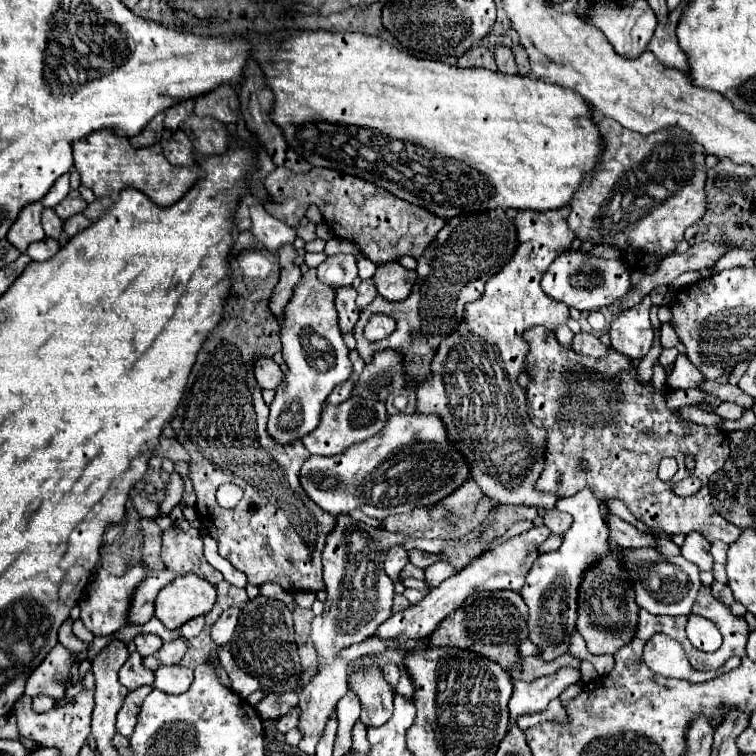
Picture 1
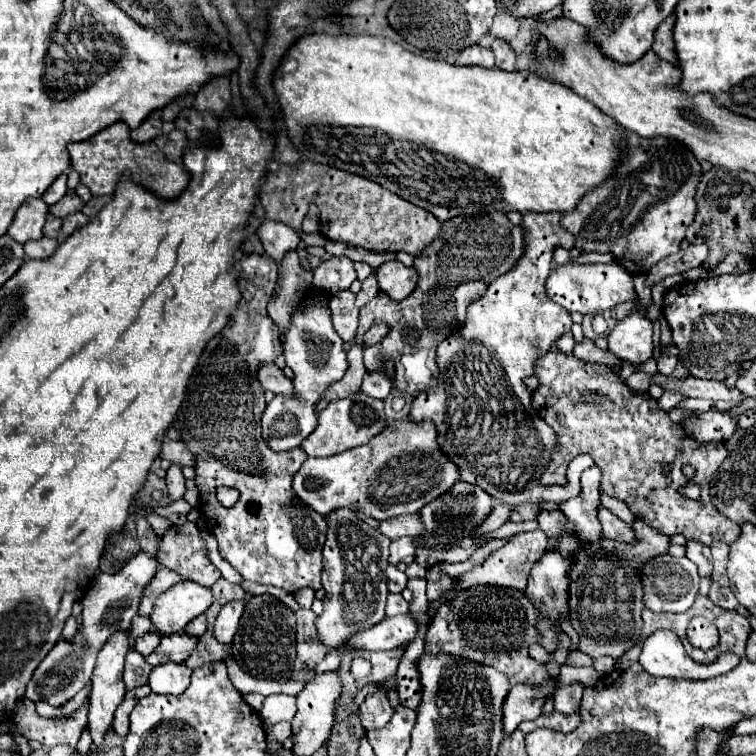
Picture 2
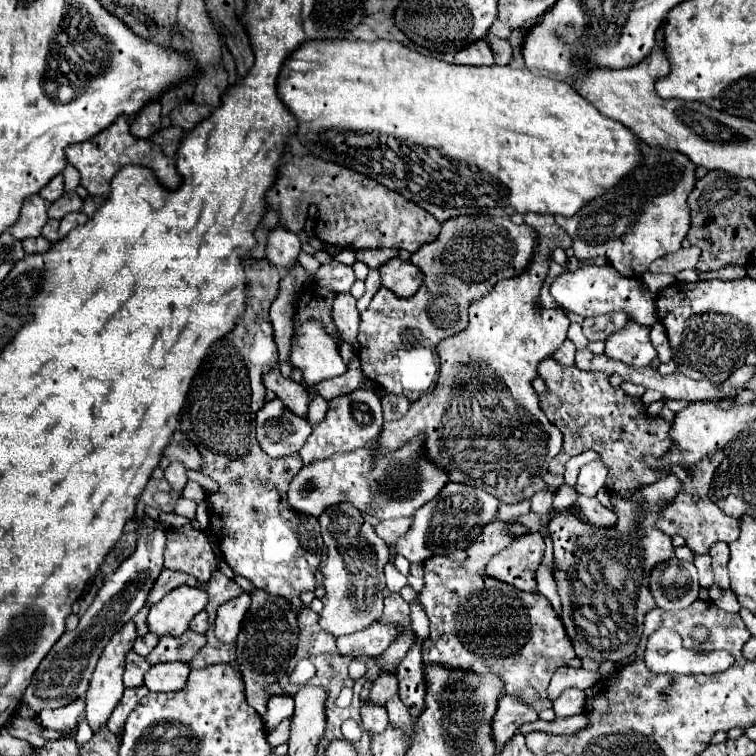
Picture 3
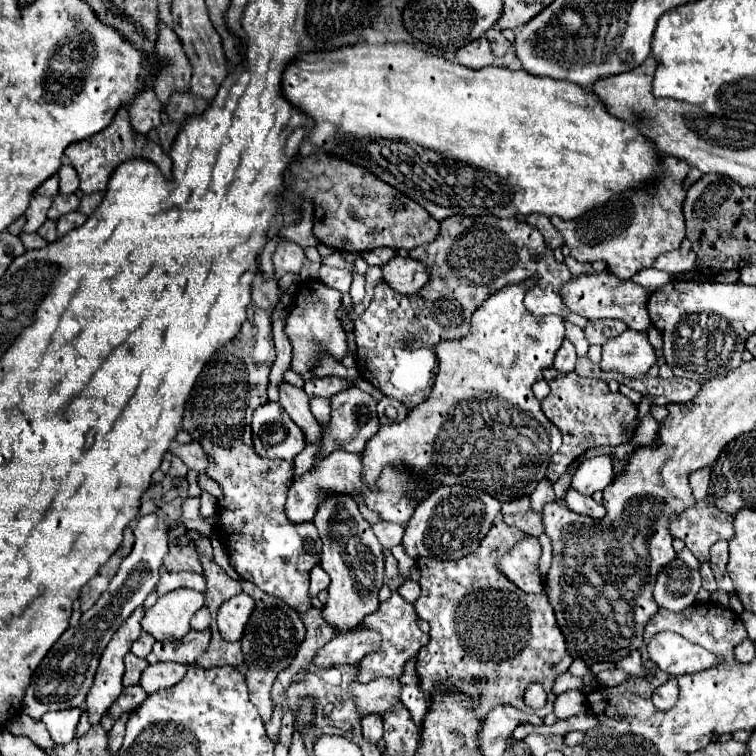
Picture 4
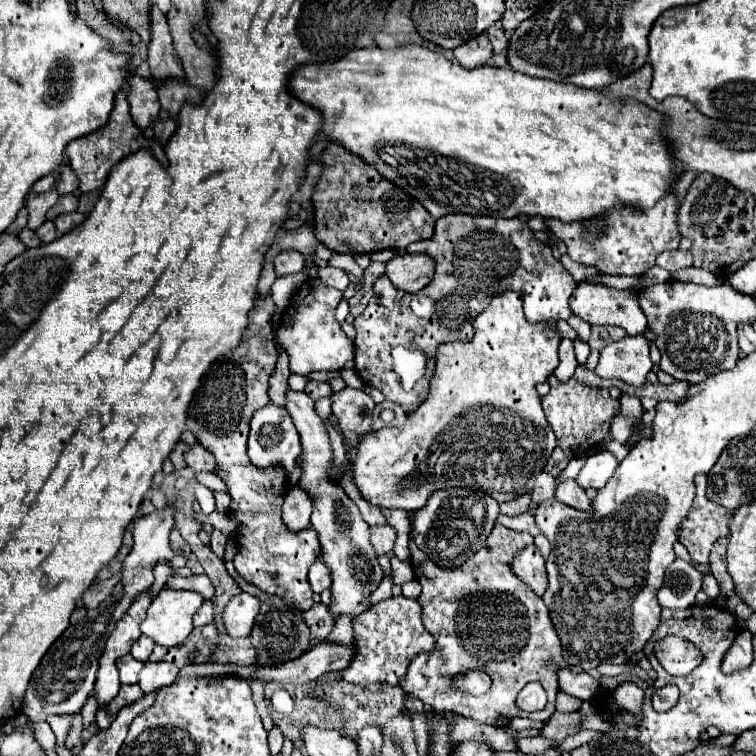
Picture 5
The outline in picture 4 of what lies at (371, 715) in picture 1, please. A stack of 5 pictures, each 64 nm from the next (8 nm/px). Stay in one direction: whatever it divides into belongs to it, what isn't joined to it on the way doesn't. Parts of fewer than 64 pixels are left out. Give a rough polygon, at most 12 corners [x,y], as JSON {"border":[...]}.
{"border":[[362,718],[364,740],[382,740],[382,718]]}

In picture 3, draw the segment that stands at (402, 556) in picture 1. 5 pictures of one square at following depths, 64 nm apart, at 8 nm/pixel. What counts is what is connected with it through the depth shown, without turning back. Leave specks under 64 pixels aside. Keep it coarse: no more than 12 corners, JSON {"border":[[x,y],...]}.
{"border":[[450,482],[414,512],[392,554],[468,550],[500,502]]}

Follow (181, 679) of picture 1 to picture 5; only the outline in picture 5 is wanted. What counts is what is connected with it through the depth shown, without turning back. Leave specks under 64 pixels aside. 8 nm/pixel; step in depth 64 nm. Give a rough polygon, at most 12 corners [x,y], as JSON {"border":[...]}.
{"border":[[146,662],[140,688],[148,694],[170,686],[178,668],[168,662]]}

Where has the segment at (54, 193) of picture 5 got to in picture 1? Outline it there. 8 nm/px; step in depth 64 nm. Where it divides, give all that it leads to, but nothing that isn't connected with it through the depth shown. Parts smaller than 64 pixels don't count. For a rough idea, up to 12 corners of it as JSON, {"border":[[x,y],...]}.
{"border":[[42,202],[24,206],[8,240],[24,252],[42,240]]}

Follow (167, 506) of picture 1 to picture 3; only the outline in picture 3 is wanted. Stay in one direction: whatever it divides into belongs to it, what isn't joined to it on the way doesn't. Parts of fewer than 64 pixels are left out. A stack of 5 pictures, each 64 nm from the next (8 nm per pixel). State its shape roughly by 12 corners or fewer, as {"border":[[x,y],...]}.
{"border":[[170,462],[164,470],[166,480],[178,492],[188,480],[186,466]]}

